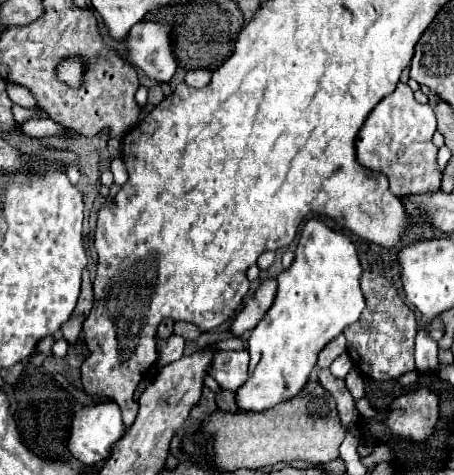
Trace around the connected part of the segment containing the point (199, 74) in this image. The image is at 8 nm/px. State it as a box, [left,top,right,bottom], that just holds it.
[186,71,212,87]

